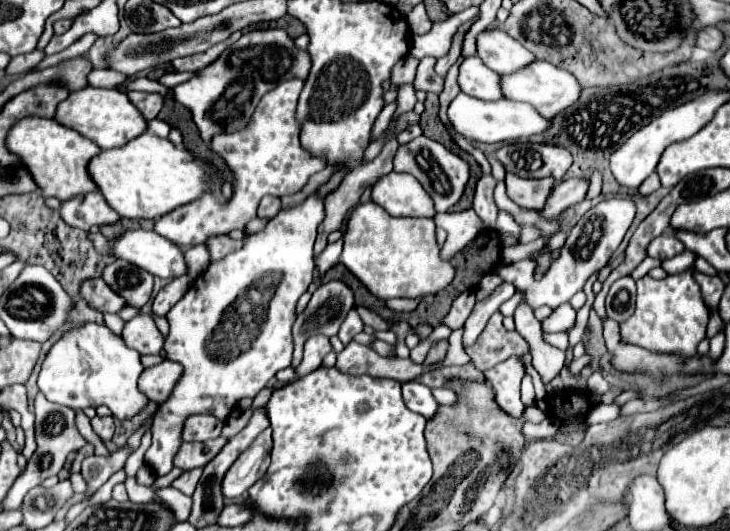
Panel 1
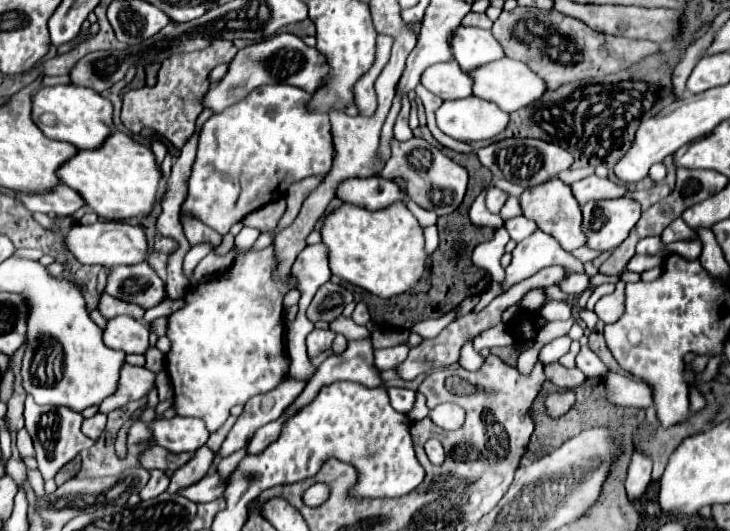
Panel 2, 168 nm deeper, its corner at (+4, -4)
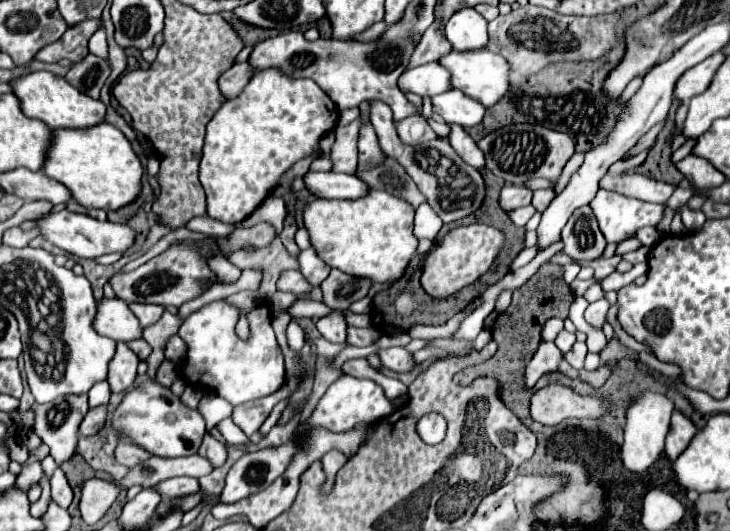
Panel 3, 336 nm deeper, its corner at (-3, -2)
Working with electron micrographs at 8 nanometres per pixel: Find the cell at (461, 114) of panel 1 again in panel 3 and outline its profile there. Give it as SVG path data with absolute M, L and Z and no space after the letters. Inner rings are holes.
M452 88L438 96L432 96L432 112L442 116L444 122L448 124L458 124L462 128L468 128L468 126L478 126L482 122L486 108L480 102Z

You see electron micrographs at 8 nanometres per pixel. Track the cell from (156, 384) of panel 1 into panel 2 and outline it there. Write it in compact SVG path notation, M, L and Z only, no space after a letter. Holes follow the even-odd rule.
M125 364L121 368L121 380L119 380L117 392L99 406L99 412L109 414L111 410L121 408L131 400L141 400L155 388L155 380L157 376L151 370Z

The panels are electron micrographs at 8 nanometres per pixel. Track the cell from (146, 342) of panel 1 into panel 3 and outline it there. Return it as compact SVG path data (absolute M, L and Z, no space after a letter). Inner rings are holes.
M102 296L96 302L94 330L116 342L130 342L142 336L142 326L138 324L138 318L130 312L128 304L116 296Z

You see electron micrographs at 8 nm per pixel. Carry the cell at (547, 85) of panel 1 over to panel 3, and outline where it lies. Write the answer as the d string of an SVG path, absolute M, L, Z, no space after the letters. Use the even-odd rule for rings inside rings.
M450 50L446 56L438 60L448 72L450 72L450 86L458 88L466 96L478 100L484 106L494 106L508 90L510 86L510 68L508 62L490 50L478 50L478 52L454 52Z

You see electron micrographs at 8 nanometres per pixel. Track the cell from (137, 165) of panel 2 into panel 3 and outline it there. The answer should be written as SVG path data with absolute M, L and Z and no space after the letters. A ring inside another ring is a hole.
M96 124L94 128L58 128L52 130L52 144L48 148L48 160L42 166L48 178L64 184L70 190L72 200L76 200L84 208L102 208L102 210L118 210L140 194L140 178L144 168L136 158L130 142L124 134L108 124Z

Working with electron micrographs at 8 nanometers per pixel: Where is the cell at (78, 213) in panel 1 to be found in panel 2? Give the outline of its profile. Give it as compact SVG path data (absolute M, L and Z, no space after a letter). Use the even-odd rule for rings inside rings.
M59 184L55 190L45 194L19 194L19 198L31 212L43 212L51 216L73 216L85 206L83 196L65 184Z

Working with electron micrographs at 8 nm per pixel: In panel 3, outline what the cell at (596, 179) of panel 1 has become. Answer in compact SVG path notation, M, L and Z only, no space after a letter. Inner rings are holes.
M667 117L660 123L653 126L642 138L633 146L624 156L624 158L629 156L636 156L642 151L648 149L657 137L657 134L662 130L665 125Z

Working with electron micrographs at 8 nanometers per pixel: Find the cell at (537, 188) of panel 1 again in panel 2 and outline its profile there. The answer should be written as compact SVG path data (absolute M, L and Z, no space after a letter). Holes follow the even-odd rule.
M549 180L545 184L529 188L519 196L519 204L521 204L523 216L535 220L545 234L551 234L563 246L563 250L571 252L579 246L585 246L585 236L581 232L581 208L573 198L571 188L565 182Z

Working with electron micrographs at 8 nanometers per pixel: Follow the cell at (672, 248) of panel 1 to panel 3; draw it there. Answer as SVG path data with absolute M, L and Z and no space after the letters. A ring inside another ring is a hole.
M646 226L646 228L640 228L640 230L636 232L636 238L638 238L644 246L652 246L652 244L660 238L660 234L658 234L658 230L656 230L656 228Z

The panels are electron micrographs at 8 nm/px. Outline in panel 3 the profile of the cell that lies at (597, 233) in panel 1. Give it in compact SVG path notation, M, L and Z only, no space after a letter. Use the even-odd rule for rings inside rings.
M600 188L590 202L590 208L594 210L606 240L622 242L632 238L642 226L656 226L664 218L668 204L650 204Z

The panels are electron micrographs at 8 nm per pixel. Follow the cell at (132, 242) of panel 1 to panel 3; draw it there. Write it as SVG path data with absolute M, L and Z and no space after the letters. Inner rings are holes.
M60 210L60 212L48 212L48 214L42 214L36 218L36 228L40 230L40 236L44 240L48 240L50 244L78 256L78 258L98 258L98 256L104 256L104 254L110 254L110 252L126 252L134 238L136 238L136 232L126 226L126 224L112 224L112 222L98 222L90 216L84 216L84 214L74 214L70 210Z

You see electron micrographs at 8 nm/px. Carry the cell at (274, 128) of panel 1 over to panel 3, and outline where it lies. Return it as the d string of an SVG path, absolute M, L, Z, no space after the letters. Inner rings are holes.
M280 68L254 74L242 94L228 100L206 128L200 182L208 192L208 216L226 224L248 218L284 170L320 148L320 138L336 128L336 120L336 104L314 80L290 78Z

